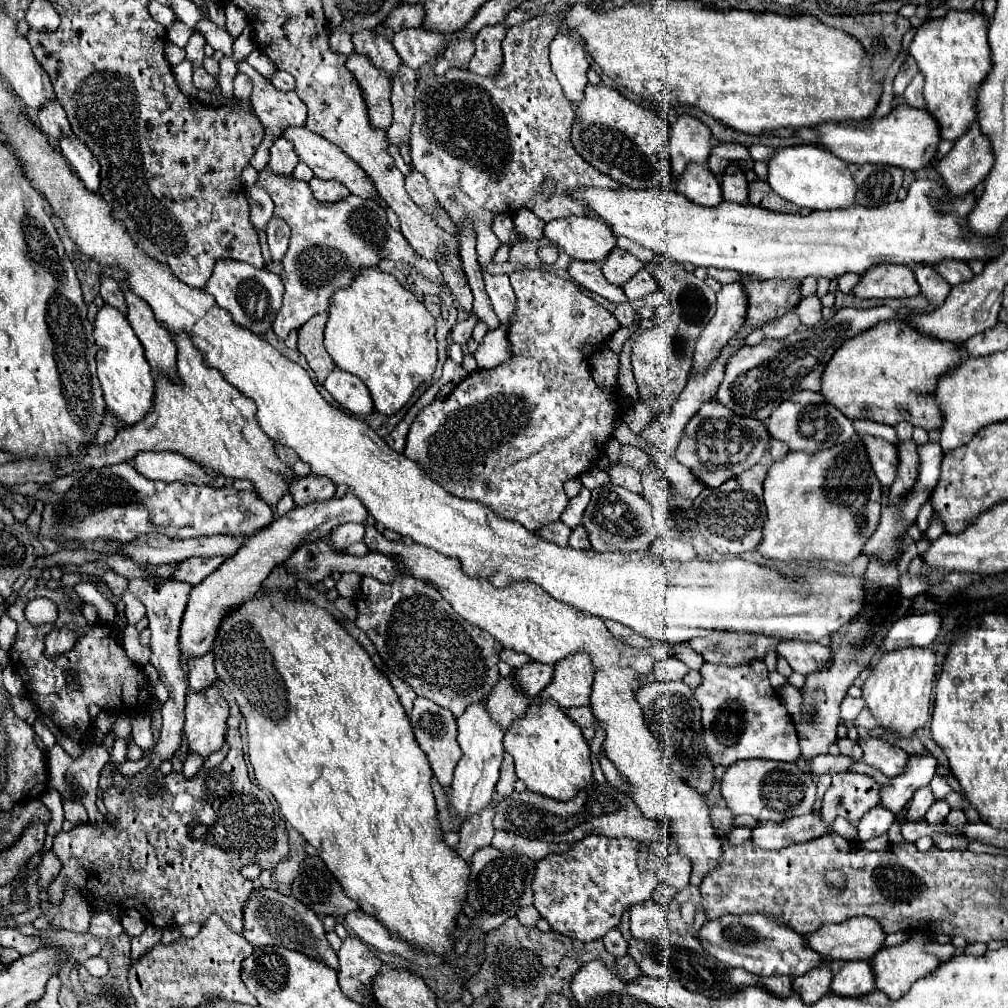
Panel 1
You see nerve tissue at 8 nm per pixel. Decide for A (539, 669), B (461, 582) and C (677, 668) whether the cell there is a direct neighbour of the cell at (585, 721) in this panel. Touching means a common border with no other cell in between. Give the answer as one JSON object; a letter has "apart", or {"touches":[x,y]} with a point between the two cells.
{"A":"apart","B":{"touches":[593,714]},"C":"apart"}

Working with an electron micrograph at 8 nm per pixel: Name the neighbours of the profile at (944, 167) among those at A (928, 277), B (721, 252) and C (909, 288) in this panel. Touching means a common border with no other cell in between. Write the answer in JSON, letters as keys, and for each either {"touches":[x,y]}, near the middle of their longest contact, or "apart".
{"A":"apart","B":{"touches":[945,193]},"C":"apart"}

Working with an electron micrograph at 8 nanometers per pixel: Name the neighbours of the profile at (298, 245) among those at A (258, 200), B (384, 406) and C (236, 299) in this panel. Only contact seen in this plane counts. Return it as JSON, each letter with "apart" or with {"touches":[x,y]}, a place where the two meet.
{"A":{"touches":[268,194]},"B":{"touches":[347,286]},"C":{"touches":[281,300]}}

